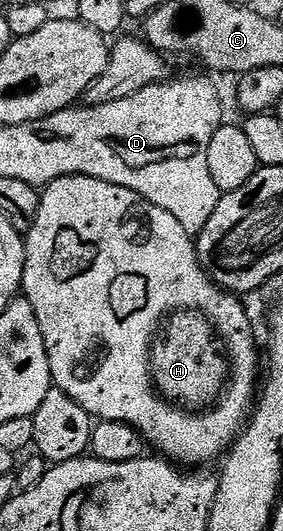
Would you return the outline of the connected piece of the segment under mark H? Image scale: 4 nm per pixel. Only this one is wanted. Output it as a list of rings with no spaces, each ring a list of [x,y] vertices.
[[[64,176],[44,185],[39,218],[35,218],[35,226],[31,226],[24,241],[23,296],[31,302],[35,318],[39,318],[39,330],[43,330],[43,342],[47,346],[47,358],[55,387],[63,390],[63,394],[75,398],[75,402],[79,402],[79,406],[83,406],[83,410],[87,410],[87,414],[98,421],[114,420],[130,424],[139,430],[150,449],[156,450],[164,459],[178,466],[209,466],[216,456],[224,457],[246,427],[255,408],[255,397],[259,392],[257,340],[253,337],[249,312],[241,305],[242,297],[226,292],[205,273],[191,233],[183,230],[183,226],[179,226],[179,221],[167,214],[167,210],[159,210],[159,206],[135,194],[135,190],[127,190],[123,186],[115,186],[90,176]]]

